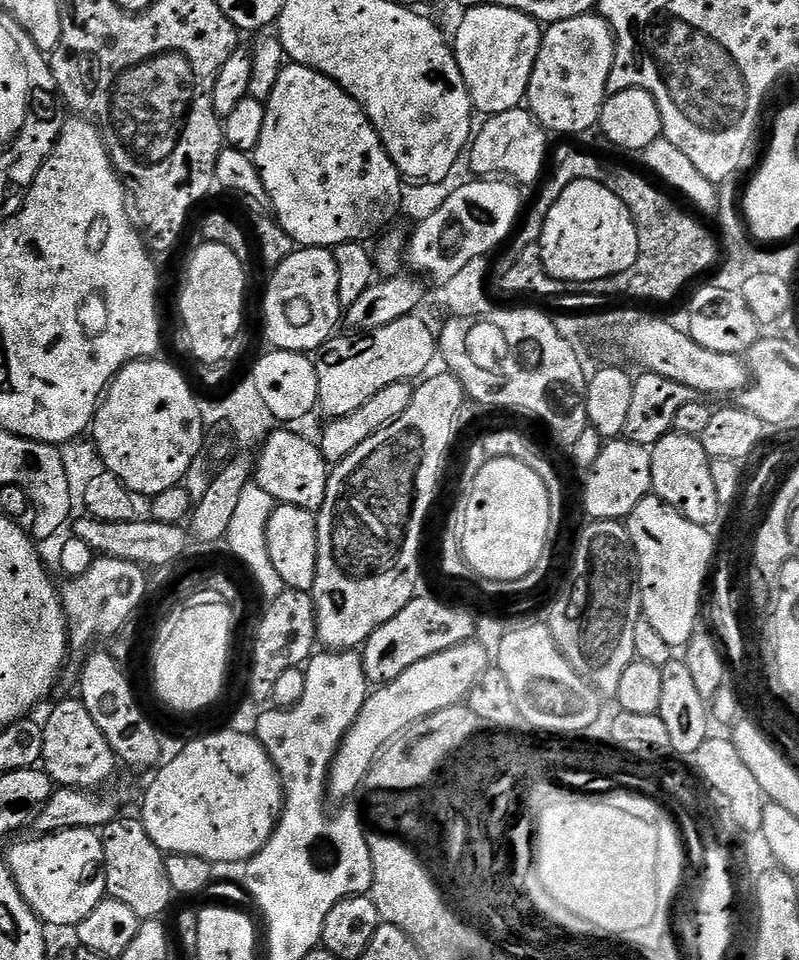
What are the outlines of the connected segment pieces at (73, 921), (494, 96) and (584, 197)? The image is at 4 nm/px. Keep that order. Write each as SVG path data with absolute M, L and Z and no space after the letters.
M71 828L70 830L62 830L61 832L52 832L49 836L36 834L33 835L33 837L33 840L18 841L8 852L6 863L9 870L12 871L14 882L22 894L22 898L32 907L32 912L45 925L51 926L51 924L53 924L56 928L68 928L68 930L75 929L76 925L82 922L82 918L86 918L86 914L90 914L90 910L94 910L94 906L98 906L98 902L105 899L108 891L108 887L106 886L106 870L104 869L104 847L100 841L100 833L90 828Z
M502 6L469 8L463 15L456 28L454 51L473 109L487 118L521 107L540 53L542 36L536 33L537 25L526 14Z
M576 180L554 202L550 214L546 218L544 228L538 237L540 248L539 263L545 272L554 280L565 285L583 286L595 280L605 280L611 276L622 274L634 266L640 251L638 250L638 221L630 214L630 210L610 189L599 180Z

